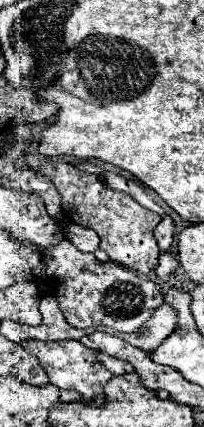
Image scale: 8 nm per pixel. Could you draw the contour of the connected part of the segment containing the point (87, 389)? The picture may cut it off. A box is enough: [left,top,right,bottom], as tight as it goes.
[20,340,134,402]

